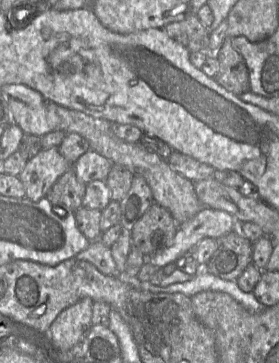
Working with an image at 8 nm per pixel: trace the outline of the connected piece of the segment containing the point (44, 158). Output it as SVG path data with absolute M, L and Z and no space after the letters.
M57 147L39 151L27 160L18 176L24 185L26 197L33 202L45 198L57 179L70 169L71 165Z

